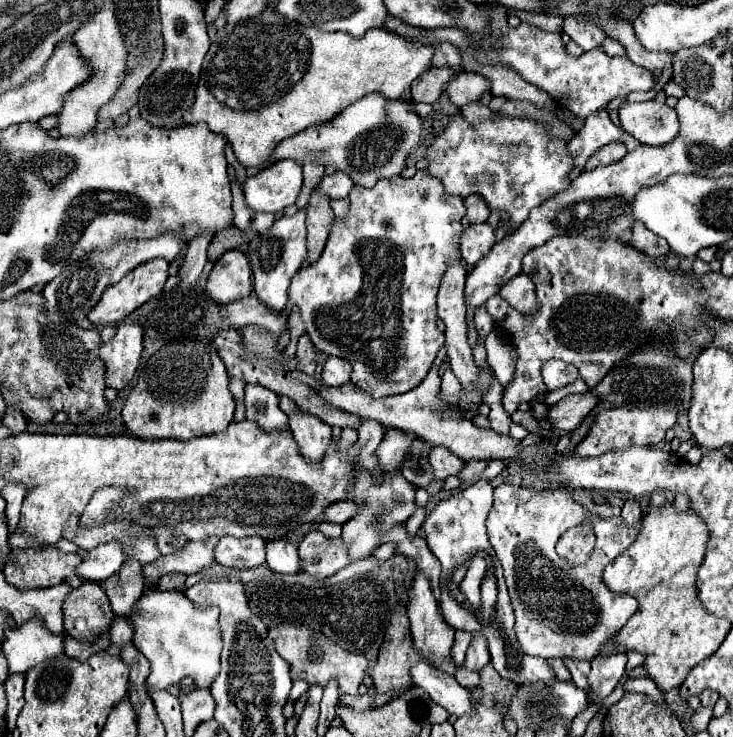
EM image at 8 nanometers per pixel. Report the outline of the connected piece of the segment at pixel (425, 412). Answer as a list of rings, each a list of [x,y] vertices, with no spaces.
[[[432,368],[428,372],[428,378],[416,390],[410,390],[408,394],[396,394],[392,398],[382,398],[382,400],[372,400],[372,396],[364,394],[362,390],[356,390],[352,386],[352,382],[348,382],[346,386],[340,386],[340,390],[328,390],[320,382],[318,390],[320,390],[320,398],[324,402],[328,402],[330,406],[336,406],[340,410],[352,412],[362,418],[378,420],[386,428],[400,428],[404,432],[412,432],[412,434],[428,440],[434,446],[448,448],[452,454],[456,454],[466,464],[472,460],[514,460],[514,458],[520,458],[524,452],[524,446],[520,444],[520,440],[512,438],[510,434],[504,436],[504,434],[494,432],[492,428],[478,428],[472,424],[472,420],[460,422],[458,418],[440,418],[440,414],[432,414],[430,404],[434,402],[436,394],[440,392],[440,376],[438,376],[436,368]]]

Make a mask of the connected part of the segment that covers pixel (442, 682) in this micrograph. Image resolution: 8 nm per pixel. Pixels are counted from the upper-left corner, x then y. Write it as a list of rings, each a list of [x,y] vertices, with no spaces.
[[[420,660],[410,666],[412,684],[430,694],[430,698],[454,716],[464,716],[472,708],[470,692],[462,688],[454,676],[440,672],[430,662]]]

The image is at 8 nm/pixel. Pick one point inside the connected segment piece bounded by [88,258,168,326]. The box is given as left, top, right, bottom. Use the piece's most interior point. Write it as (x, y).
(138, 286)

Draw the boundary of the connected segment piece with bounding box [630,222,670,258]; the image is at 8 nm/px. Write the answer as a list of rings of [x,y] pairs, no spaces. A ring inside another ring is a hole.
[[[634,222],[634,226],[632,226],[632,240],[630,240],[630,244],[636,250],[640,250],[640,252],[644,252],[644,254],[648,254],[652,258],[660,258],[660,256],[668,256],[670,254],[670,246],[664,240],[660,240],[656,234],[652,234],[640,222]]]

